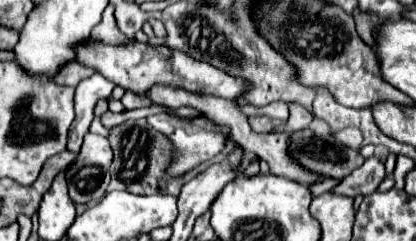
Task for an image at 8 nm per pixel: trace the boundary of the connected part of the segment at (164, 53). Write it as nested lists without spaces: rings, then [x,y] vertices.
[[[131,40],[125,46],[111,44],[83,44],[79,52],[75,52],[75,60],[83,66],[93,68],[113,84],[121,86],[139,96],[147,96],[153,86],[169,86],[169,88],[187,88],[187,92],[211,94],[225,100],[237,100],[247,92],[245,80],[235,80],[235,76],[227,76],[227,72],[219,72],[219,68],[211,68],[211,64],[203,64],[201,60],[191,60],[185,52],[169,48],[165,44],[151,46],[137,40]]]

